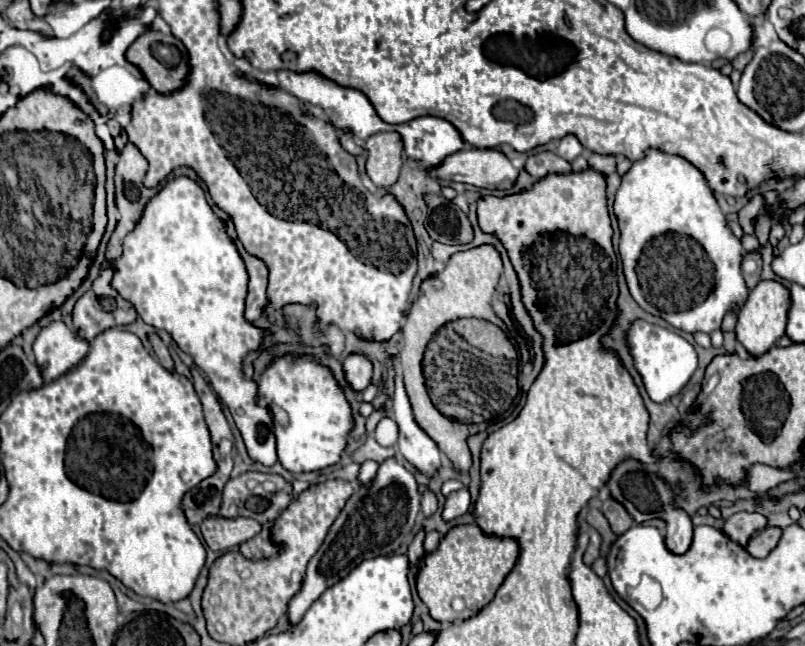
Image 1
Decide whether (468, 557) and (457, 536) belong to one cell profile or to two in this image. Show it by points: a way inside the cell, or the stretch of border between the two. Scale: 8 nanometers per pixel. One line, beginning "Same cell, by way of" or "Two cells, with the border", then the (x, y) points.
Same cell, by way of (466, 544)

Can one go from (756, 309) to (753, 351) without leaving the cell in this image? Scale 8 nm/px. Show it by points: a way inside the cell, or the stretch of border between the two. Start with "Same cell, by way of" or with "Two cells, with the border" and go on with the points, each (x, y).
Same cell, by way of (751, 330)

